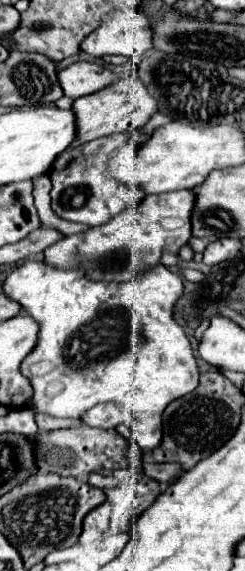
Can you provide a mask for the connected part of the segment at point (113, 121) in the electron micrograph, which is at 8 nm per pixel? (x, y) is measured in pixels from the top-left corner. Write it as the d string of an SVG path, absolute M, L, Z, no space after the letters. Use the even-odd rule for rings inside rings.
M122 76L94 94L76 98L72 110L76 116L76 140L70 144L70 148L116 132L130 132L142 128L158 108L156 108L156 100L152 100L152 96L144 88L144 84L140 84L140 80Z

